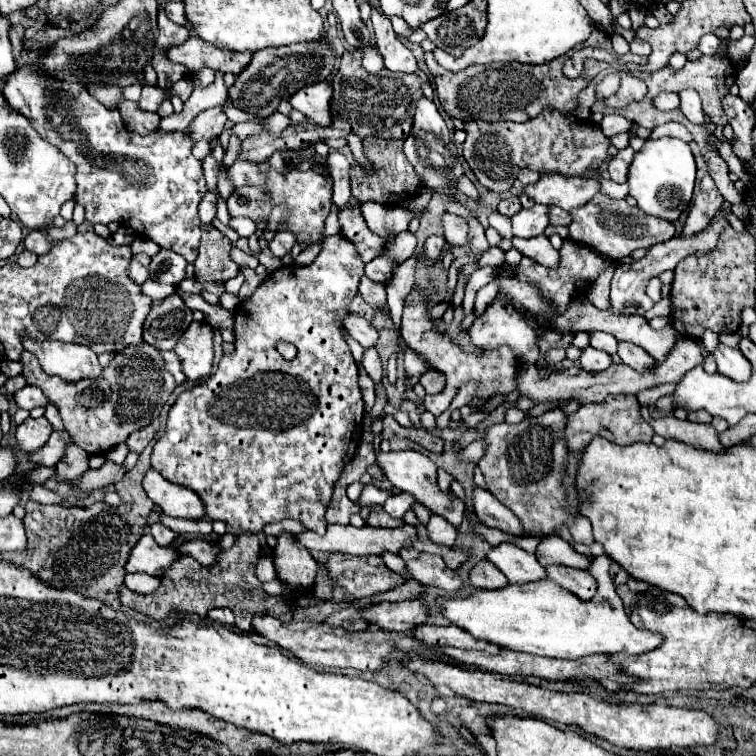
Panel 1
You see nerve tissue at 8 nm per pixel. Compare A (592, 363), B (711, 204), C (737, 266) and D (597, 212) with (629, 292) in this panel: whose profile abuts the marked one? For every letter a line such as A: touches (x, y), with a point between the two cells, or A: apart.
A: apart
B: touches (705, 225)
C: touches (702, 254)
D: touches (663, 241)

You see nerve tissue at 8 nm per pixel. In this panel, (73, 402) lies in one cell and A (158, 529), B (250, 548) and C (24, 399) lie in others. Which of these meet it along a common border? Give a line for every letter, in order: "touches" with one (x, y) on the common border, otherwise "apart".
A: apart
B: apart
C: touches (39, 388)

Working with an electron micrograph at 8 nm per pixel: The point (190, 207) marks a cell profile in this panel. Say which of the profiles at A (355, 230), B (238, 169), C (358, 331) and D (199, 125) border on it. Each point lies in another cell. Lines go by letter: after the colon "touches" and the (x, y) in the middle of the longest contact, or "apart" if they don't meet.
A: apart
B: apart
C: apart
D: touches (189, 138)

